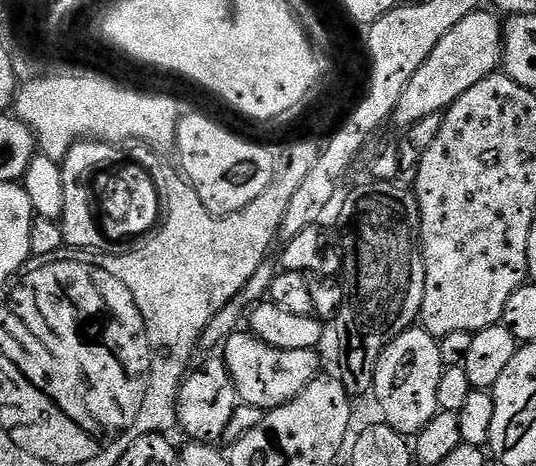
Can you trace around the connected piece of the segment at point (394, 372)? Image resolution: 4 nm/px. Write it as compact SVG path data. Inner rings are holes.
M414 325L410 327L408 331L404 331L399 337L395 337L395 341L391 341L391 345L387 345L387 349L383 349L383 353L381 354L381 356L379 357L379 361L375 365L375 377L373 378L373 389L371 395L372 398L377 398L378 405L381 406L382 411L385 413L385 415L383 415L384 422L388 423L391 429L395 429L400 435L404 435L406 437L415 437L416 435L418 435L419 432L421 432L421 430L423 430L423 428L425 428L425 426L427 425L427 421L431 421L432 419L434 419L434 417L436 417L439 410L437 402L439 401L439 377L441 376L442 370L443 368L441 365L441 344L440 342L438 342L438 340L433 338L433 335L431 333L427 333L425 331L425 328L420 325Z

